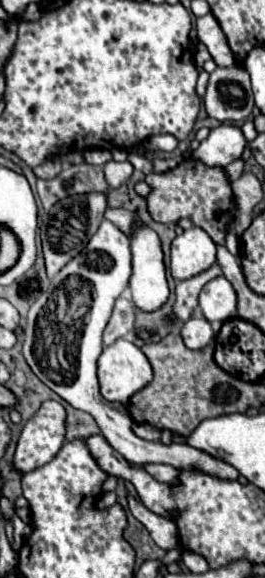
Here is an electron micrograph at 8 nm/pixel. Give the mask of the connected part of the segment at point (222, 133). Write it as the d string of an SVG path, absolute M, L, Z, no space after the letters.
M220 124L212 128L208 138L200 142L198 150L194 150L192 158L208 164L208 166L228 166L238 160L246 148L246 138L238 126Z

